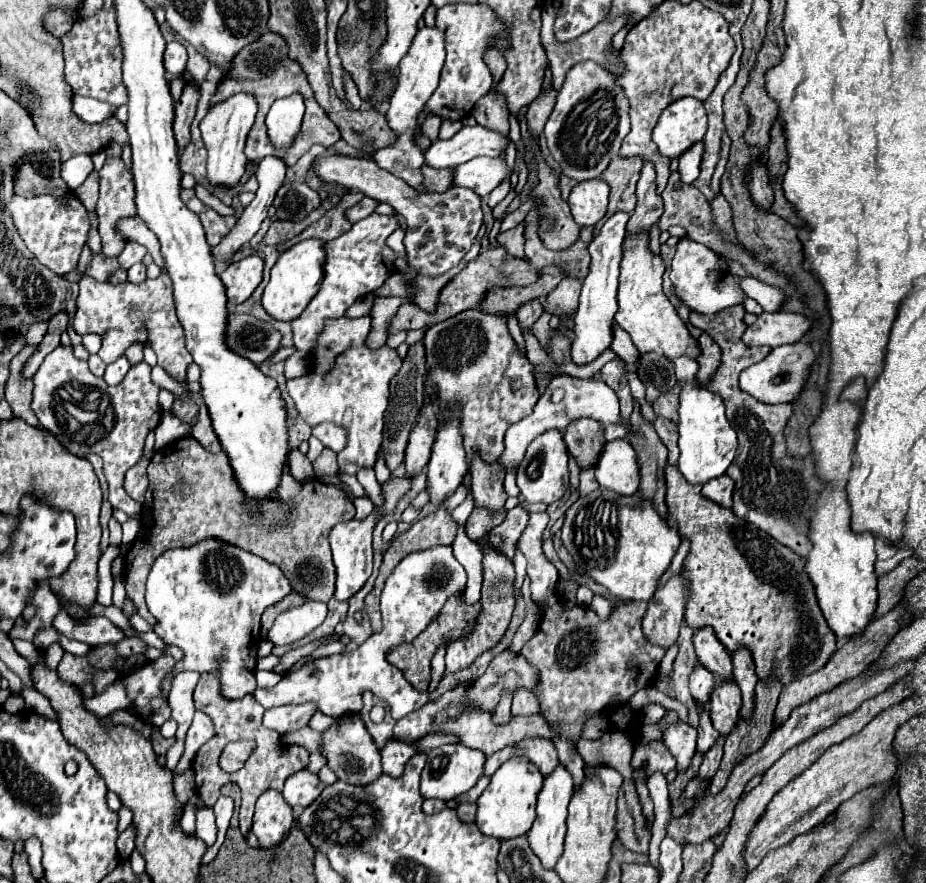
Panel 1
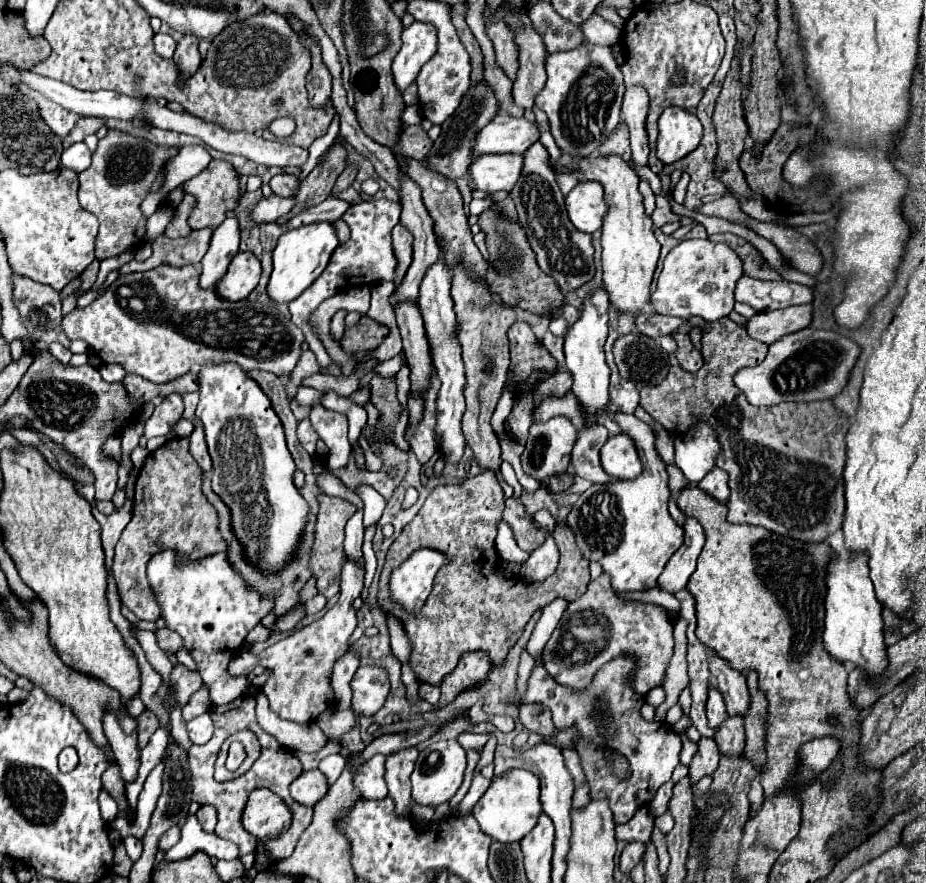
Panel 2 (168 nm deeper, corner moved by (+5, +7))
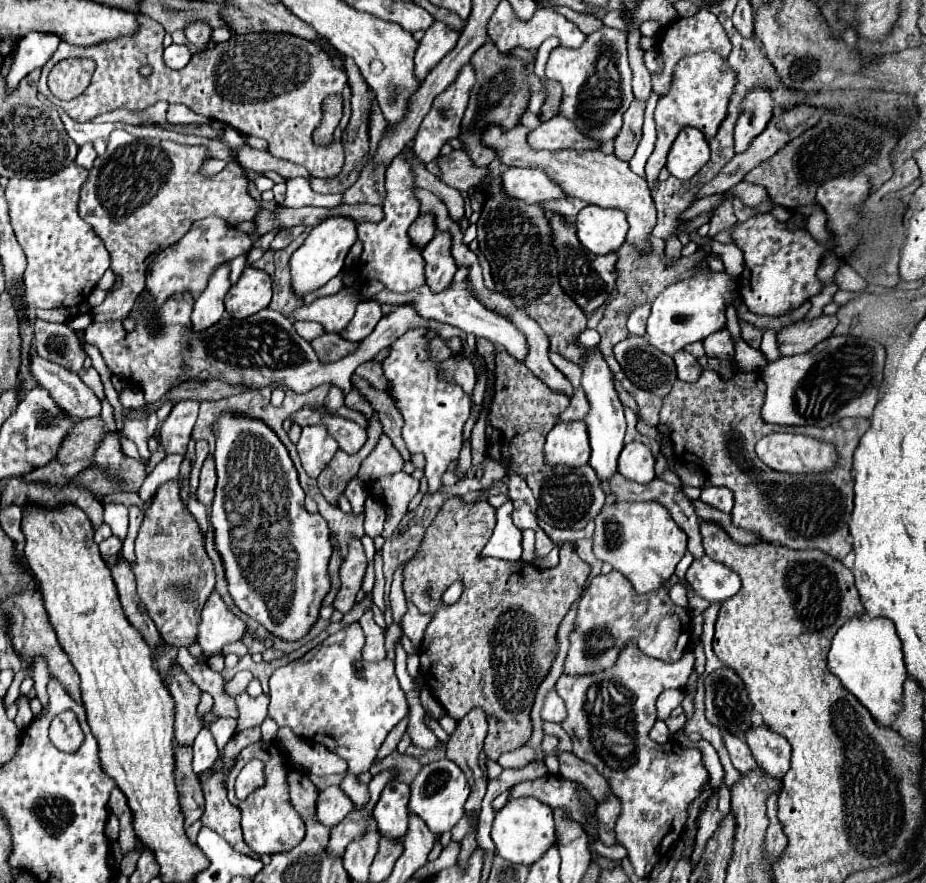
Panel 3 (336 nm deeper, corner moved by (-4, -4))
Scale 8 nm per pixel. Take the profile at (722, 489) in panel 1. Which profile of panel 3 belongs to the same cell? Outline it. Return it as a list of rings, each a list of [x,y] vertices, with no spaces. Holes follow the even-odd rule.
[[[708,485],[708,487],[702,491],[700,499],[702,499],[704,503],[708,503],[708,505],[720,509],[720,511],[724,511],[724,513],[730,513],[730,511],[732,511],[732,505],[734,505],[734,495],[732,495],[732,491],[730,491],[728,487]]]

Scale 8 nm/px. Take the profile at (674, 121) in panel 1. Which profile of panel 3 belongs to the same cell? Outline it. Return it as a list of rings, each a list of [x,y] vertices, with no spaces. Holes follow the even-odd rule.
[[[680,129],[676,141],[670,147],[666,169],[680,181],[692,179],[710,159],[710,147],[706,137],[694,129]]]

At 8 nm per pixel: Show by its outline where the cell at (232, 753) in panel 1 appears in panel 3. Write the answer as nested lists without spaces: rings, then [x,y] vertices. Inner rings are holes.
[[[274,741],[272,743],[248,745],[240,755],[236,759],[236,765],[232,767],[232,771],[228,775],[226,785],[228,785],[228,799],[236,807],[240,807],[240,811],[242,811],[242,831],[244,831],[246,845],[256,853],[268,853],[268,855],[294,849],[304,839],[304,821],[300,819],[300,815],[294,811],[294,807],[288,801],[288,785],[286,785],[286,765],[288,765],[288,761],[282,757],[282,753],[278,751]],[[250,759],[260,759],[264,763],[266,783],[262,787],[254,789],[244,801],[240,801],[234,793],[234,779],[236,779],[238,769],[242,765],[246,765]]]

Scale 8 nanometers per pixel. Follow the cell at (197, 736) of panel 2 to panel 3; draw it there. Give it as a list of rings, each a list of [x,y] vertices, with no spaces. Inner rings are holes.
[[[202,727],[202,731],[198,733],[196,741],[194,741],[194,771],[196,773],[202,773],[206,769],[210,769],[214,765],[218,757],[218,747],[216,747],[216,741],[210,733],[208,727]]]

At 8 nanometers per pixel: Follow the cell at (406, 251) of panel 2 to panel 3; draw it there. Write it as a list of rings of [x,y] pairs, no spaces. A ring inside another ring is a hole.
[[[420,215],[420,217],[412,223],[412,227],[410,227],[410,231],[408,231],[408,237],[410,237],[412,245],[418,247],[418,249],[424,249],[426,243],[428,243],[434,235],[436,235],[436,227],[432,227],[432,215]]]

